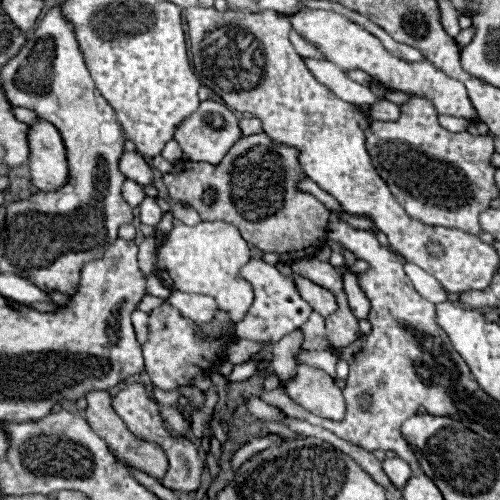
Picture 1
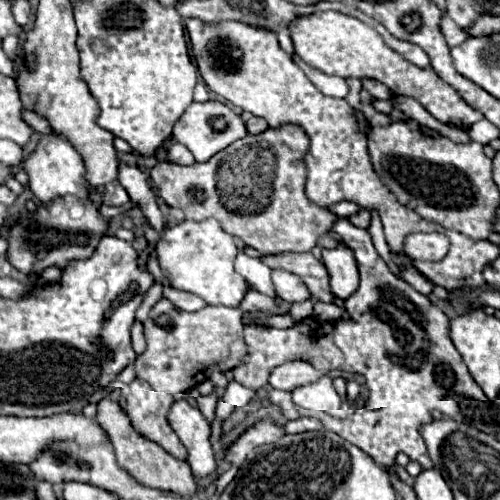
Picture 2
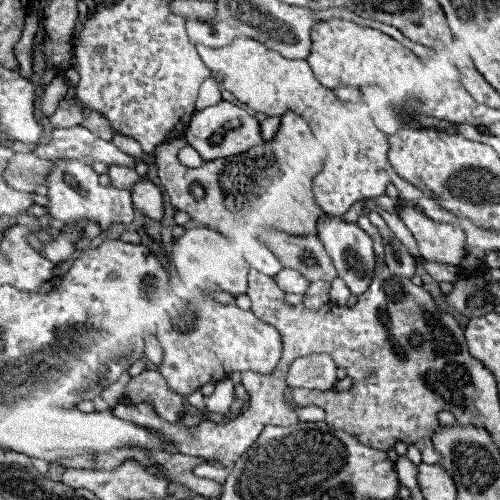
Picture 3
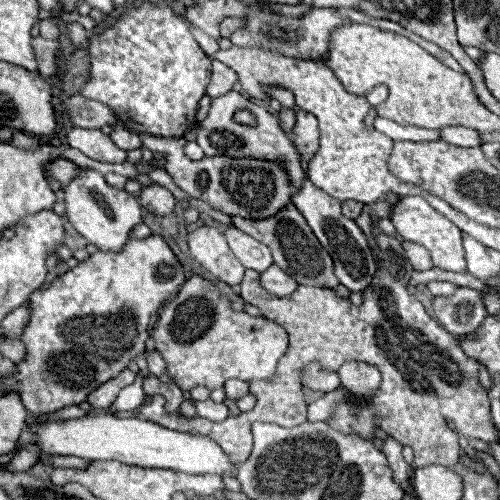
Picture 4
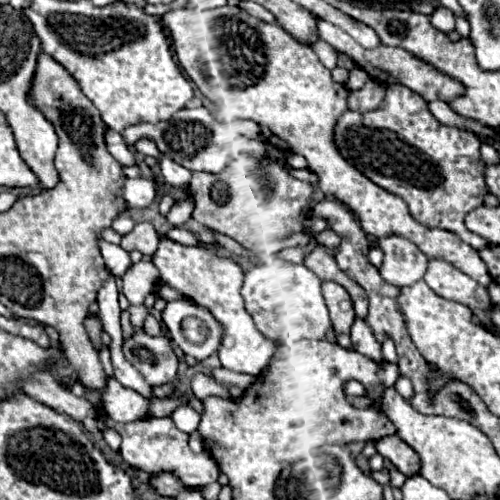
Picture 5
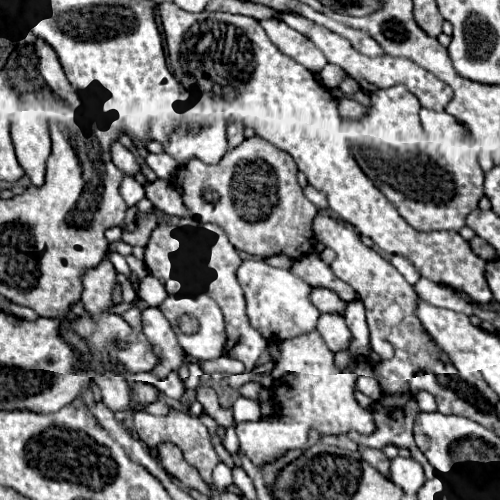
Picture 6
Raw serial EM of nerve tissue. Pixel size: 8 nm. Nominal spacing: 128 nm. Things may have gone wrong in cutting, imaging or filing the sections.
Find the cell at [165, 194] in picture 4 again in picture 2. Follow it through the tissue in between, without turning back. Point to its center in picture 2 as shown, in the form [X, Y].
[139, 190]

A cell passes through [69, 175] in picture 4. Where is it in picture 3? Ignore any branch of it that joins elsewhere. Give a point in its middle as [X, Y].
[25, 171]

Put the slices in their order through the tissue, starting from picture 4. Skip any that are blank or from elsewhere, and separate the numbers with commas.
4, 3, 2, 1, 6, 5

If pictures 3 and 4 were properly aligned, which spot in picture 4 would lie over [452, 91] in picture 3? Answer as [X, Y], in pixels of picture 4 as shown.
[448, 95]

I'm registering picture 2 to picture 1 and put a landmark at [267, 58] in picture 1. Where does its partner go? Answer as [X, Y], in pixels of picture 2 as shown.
[259, 58]

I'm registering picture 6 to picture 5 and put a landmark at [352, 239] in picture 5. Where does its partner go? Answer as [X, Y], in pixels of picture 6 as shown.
[349, 246]

